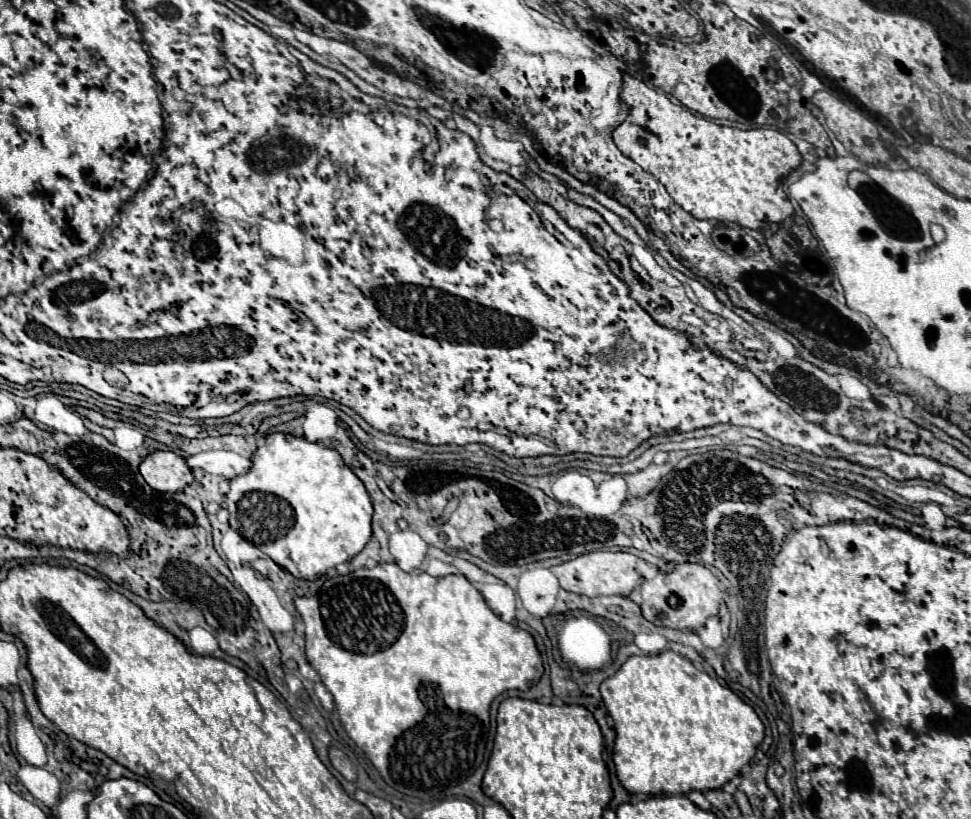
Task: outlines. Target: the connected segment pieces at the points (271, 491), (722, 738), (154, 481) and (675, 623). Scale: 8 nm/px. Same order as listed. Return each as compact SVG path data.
M271 432L261 440L251 460L253 466L247 474L229 480L229 492L225 496L229 524L295 578L317 580L329 568L349 562L369 542L373 514L369 494L363 482L351 472L335 450L291 434Z
M673 650L661 652L657 656L631 656L617 670L617 674L613 674L611 678L601 682L601 696L603 696L603 702L605 702L607 710L609 710L609 716L615 720L617 738L615 738L615 748L613 748L613 762L615 762L615 768L617 768L617 778L623 784L623 788L629 790L631 794L637 794L637 792L643 792L643 794L659 794L659 792L663 792L663 794L689 794L691 790L707 792L707 790L723 788L723 784L727 784L733 776L737 776L739 770L755 756L757 746L763 742L765 726L759 720L759 716L755 714L755 710L749 704L745 704L735 692L731 692L729 688L721 686L709 674L697 670L687 658L675 654Z
M155 450L145 456L139 472L145 482L159 492L179 492L193 480L185 458L171 450Z
M691 562L677 564L673 572L659 572L655 578L645 580L641 584L641 596L641 612L649 622L677 630L699 630L709 616L715 616L719 612L719 604L723 600L719 580L709 572L709 568Z

